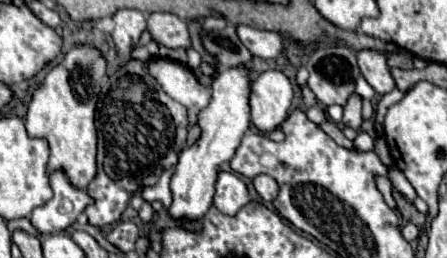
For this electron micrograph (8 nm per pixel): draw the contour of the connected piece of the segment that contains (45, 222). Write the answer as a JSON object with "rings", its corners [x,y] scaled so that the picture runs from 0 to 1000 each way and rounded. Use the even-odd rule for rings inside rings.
{"rings":[[[139,655],[112,671],[112,717],[121,764],[98,795],[81,802],[67,833],[67,857],[94,911],[134,903],[152,888],[170,857],[170,841],[192,810],[192,795],[206,787],[201,756],[166,725]]]}

